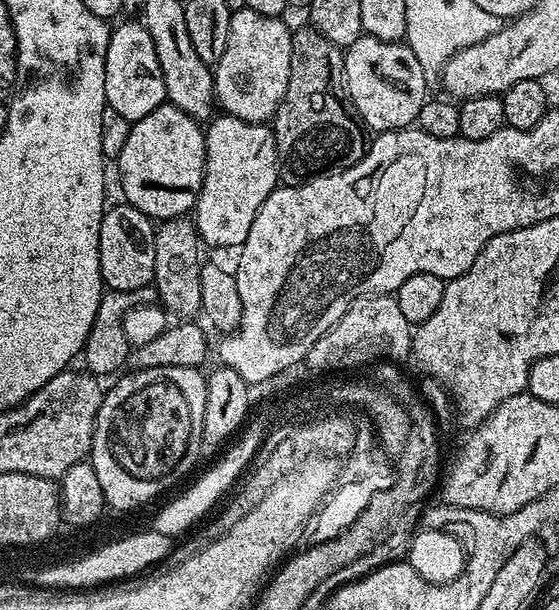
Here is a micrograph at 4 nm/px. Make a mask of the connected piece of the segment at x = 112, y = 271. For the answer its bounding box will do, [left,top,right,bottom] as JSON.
[98,202,156,291]

